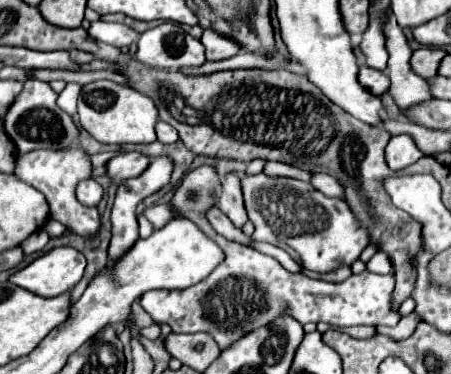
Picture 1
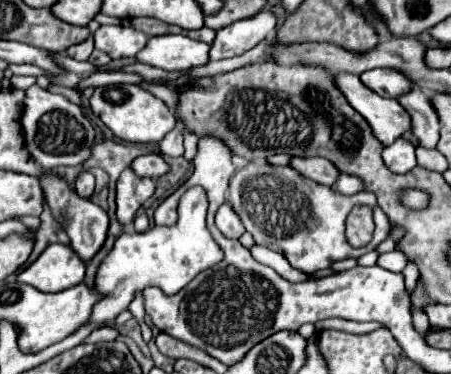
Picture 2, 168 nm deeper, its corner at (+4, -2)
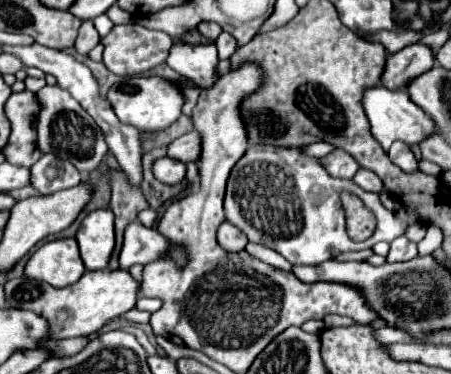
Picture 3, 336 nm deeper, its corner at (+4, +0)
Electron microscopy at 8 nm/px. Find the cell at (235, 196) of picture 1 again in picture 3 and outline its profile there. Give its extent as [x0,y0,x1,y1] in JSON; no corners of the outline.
[217,220,247,252]

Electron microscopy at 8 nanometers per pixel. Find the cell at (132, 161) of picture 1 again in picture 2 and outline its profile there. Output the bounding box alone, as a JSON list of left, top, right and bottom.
[131,154,169,180]

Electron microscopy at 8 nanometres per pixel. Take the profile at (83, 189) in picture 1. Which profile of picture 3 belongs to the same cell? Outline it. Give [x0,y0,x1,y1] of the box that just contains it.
[31,154,81,194]

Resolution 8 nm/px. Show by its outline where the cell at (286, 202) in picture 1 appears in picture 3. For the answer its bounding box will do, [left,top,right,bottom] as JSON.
[225,146,419,266]

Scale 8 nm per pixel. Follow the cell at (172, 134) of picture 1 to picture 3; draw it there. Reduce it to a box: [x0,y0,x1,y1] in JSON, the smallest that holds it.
[167,132,201,162]

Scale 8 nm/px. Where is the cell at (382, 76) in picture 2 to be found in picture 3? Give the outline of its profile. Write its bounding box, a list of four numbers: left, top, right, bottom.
[381,44,433,90]

